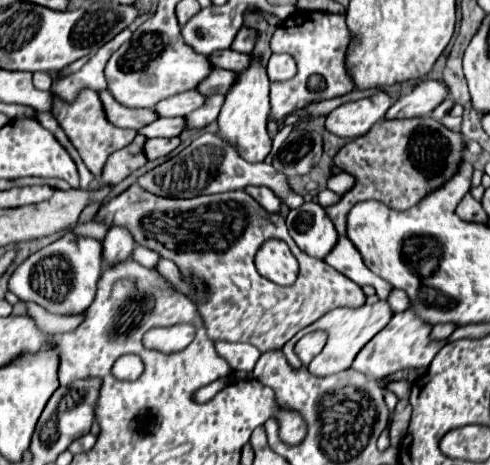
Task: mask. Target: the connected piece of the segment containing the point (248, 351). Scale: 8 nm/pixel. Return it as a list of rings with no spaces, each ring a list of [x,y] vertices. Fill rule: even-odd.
[[[216,342],[216,352],[230,364],[232,370],[252,372],[260,350],[252,344],[228,344],[228,342]]]

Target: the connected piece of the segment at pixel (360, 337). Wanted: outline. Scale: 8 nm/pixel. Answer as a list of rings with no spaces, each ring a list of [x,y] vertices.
[[[380,300],[380,302],[372,304],[372,306],[364,304],[364,306],[358,308],[358,310],[350,310],[350,316],[346,316],[346,308],[330,310],[330,312],[324,314],[320,320],[316,320],[316,322],[310,324],[310,326],[306,326],[304,330],[300,330],[290,342],[286,342],[282,351],[286,354],[286,358],[288,358],[288,362],[290,362],[292,368],[302,368],[300,358],[294,354],[294,344],[296,344],[302,336],[306,336],[306,334],[310,334],[310,332],[314,332],[314,330],[324,330],[324,332],[328,334],[326,346],[324,346],[322,352],[308,364],[308,372],[314,374],[314,376],[330,376],[330,374],[336,374],[336,372],[342,372],[342,370],[350,368],[350,364],[352,364],[354,356],[360,352],[360,348],[390,322],[390,316],[392,316],[390,306],[388,306],[384,300]]]

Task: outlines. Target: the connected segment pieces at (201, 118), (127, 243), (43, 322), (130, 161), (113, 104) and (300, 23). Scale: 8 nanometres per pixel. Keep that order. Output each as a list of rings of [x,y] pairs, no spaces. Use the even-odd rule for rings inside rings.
[[[210,96],[206,100],[206,104],[202,108],[198,108],[198,112],[192,112],[186,120],[188,120],[188,128],[198,128],[198,126],[206,126],[210,122],[214,122],[218,118],[218,112],[224,104],[224,96]]]
[[[110,228],[106,238],[102,240],[102,260],[104,266],[114,266],[122,260],[130,258],[130,252],[136,248],[134,240],[130,240],[128,232],[122,232],[122,228]]]
[[[26,302],[28,306],[28,316],[36,320],[38,328],[44,332],[44,334],[64,334],[64,332],[70,332],[70,330],[76,330],[78,326],[83,322],[83,316],[54,316],[54,314],[48,314],[42,306],[38,304],[32,304],[32,302]]]
[[[138,134],[132,144],[110,154],[106,160],[106,166],[102,170],[102,182],[114,186],[114,184],[122,182],[130,172],[144,166],[148,162],[148,158],[144,154],[144,142],[146,142],[146,136]]]
[[[100,92],[100,100],[106,108],[108,120],[118,128],[138,130],[138,128],[142,128],[142,126],[146,126],[158,118],[156,110],[134,110],[134,108],[126,108],[126,106],[118,104],[110,92]]]
[[[296,10],[288,20],[278,24],[270,48],[274,52],[290,54],[298,64],[298,74],[286,82],[270,84],[270,120],[284,120],[288,114],[296,110],[308,108],[314,102],[322,102],[328,98],[344,96],[354,90],[354,84],[344,68],[344,52],[350,42],[350,32],[344,22],[344,14],[320,14],[308,10]]]

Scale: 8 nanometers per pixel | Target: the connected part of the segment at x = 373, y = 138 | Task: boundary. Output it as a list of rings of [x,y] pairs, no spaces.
[[[432,116],[382,120],[366,136],[348,142],[332,158],[334,166],[356,178],[356,184],[340,198],[338,204],[324,208],[340,236],[346,236],[346,216],[354,204],[378,200],[392,210],[408,210],[420,204],[430,192],[444,186],[464,160],[466,142],[460,132],[446,128]]]

